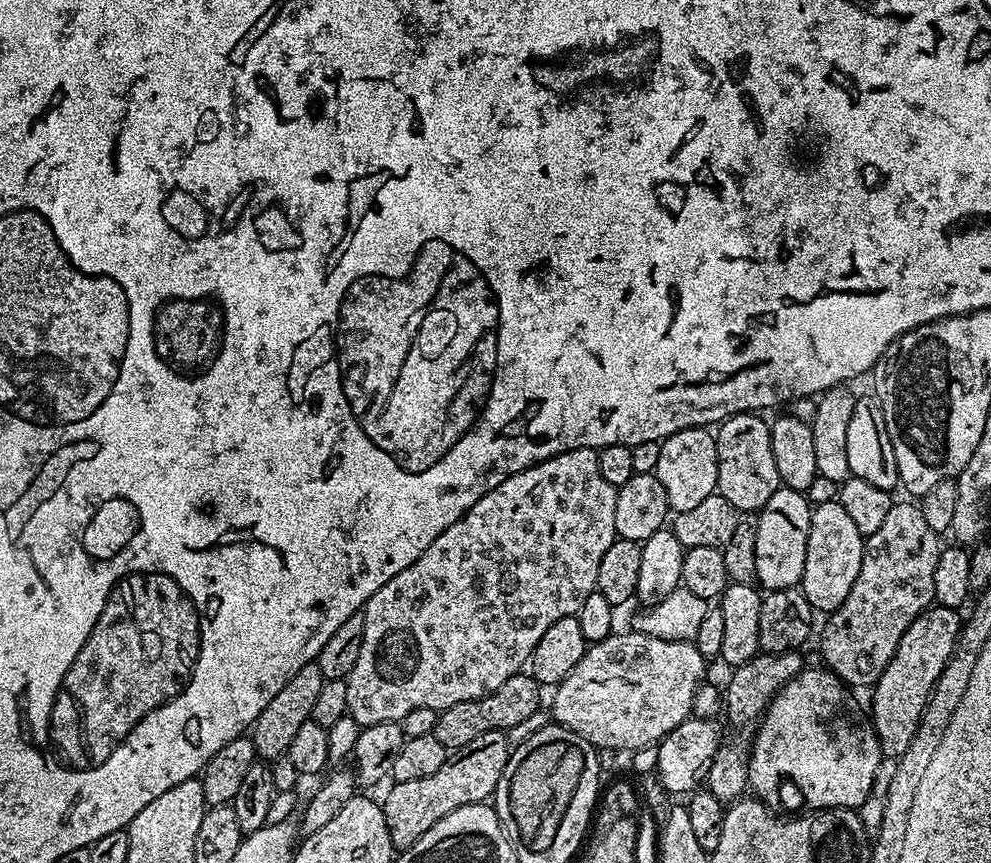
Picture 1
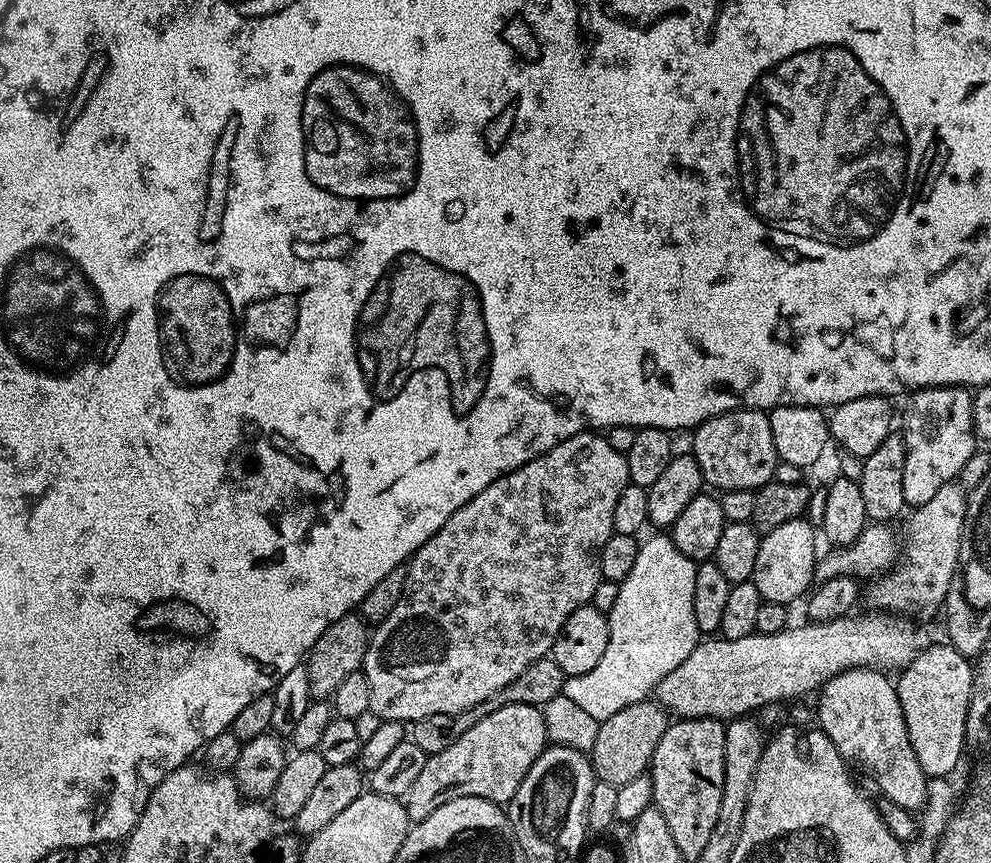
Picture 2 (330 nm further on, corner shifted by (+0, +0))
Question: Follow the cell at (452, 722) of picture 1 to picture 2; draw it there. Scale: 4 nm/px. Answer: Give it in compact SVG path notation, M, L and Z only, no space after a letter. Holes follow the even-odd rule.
M551 658L535 660L530 666L526 666L526 670L522 670L522 674L518 674L518 678L514 678L514 682L510 682L490 698L478 702L478 706L470 706L470 710L462 710L453 716L438 714L430 718L411 721L410 739L412 744L418 746L418 750L422 750L429 757L438 754L442 750L446 750L446 746L450 746L459 736L466 734L466 730L470 730L470 726L474 726L474 722L482 722L482 718L486 718L486 714L494 714L494 710L502 710L502 706L507 704L543 706L552 698L558 698L563 693L565 679L564 671L560 669L558 662L554 662Z

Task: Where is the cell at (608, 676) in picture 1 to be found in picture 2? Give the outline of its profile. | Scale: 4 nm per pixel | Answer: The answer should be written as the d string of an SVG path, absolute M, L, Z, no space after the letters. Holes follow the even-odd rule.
M900 614L856 615L803 622L797 628L783 628L778 634L756 632L733 640L705 639L682 666L674 666L662 678L655 688L655 699L665 712L681 720L710 718L727 722L747 717L768 704L807 697L807 692L815 693L830 678L851 668L903 670L921 651L920 632L911 619Z

